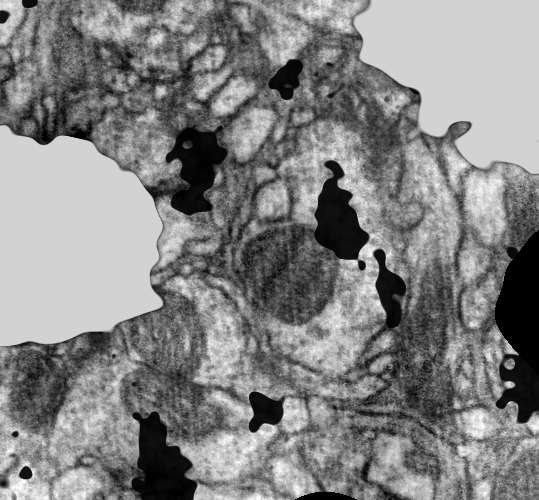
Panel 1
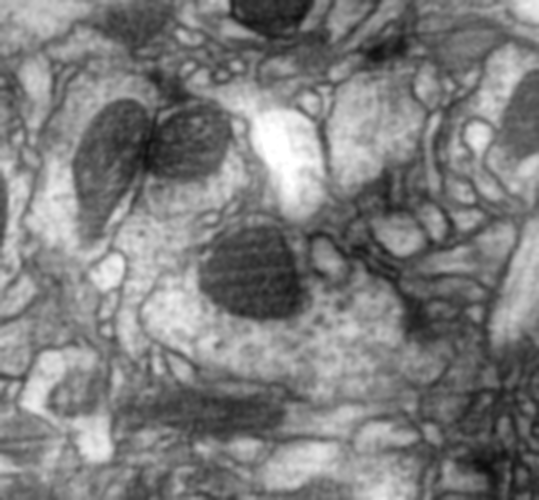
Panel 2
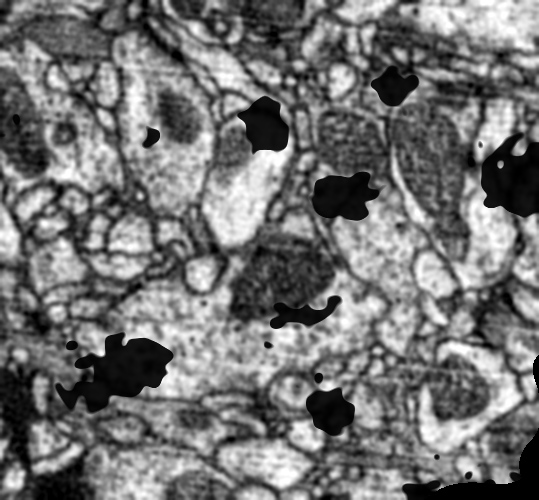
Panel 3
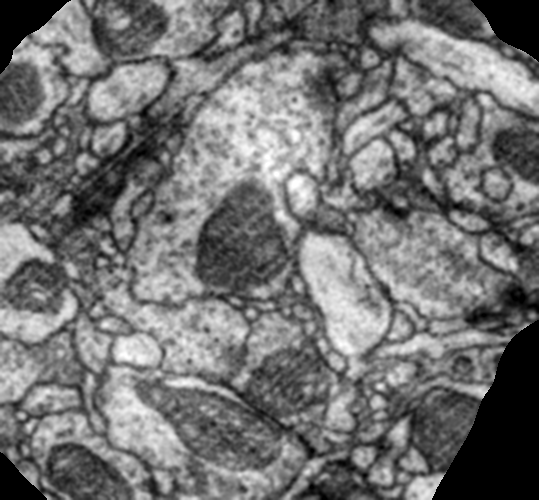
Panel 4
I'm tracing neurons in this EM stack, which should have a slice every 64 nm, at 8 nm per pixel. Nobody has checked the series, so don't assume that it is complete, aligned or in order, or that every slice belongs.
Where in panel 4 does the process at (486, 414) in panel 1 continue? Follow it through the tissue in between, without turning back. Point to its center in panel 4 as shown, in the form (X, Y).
(29, 301)

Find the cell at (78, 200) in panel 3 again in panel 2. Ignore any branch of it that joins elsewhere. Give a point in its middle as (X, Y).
(460, 190)

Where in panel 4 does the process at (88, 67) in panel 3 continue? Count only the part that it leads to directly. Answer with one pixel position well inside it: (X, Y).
(530, 234)

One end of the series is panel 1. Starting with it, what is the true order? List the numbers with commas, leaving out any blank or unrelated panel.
1, 2, 4, 3

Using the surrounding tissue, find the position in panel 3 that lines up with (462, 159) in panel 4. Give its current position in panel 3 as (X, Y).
(68, 176)

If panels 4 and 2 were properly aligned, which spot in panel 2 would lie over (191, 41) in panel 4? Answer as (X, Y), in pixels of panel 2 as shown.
(364, 452)

